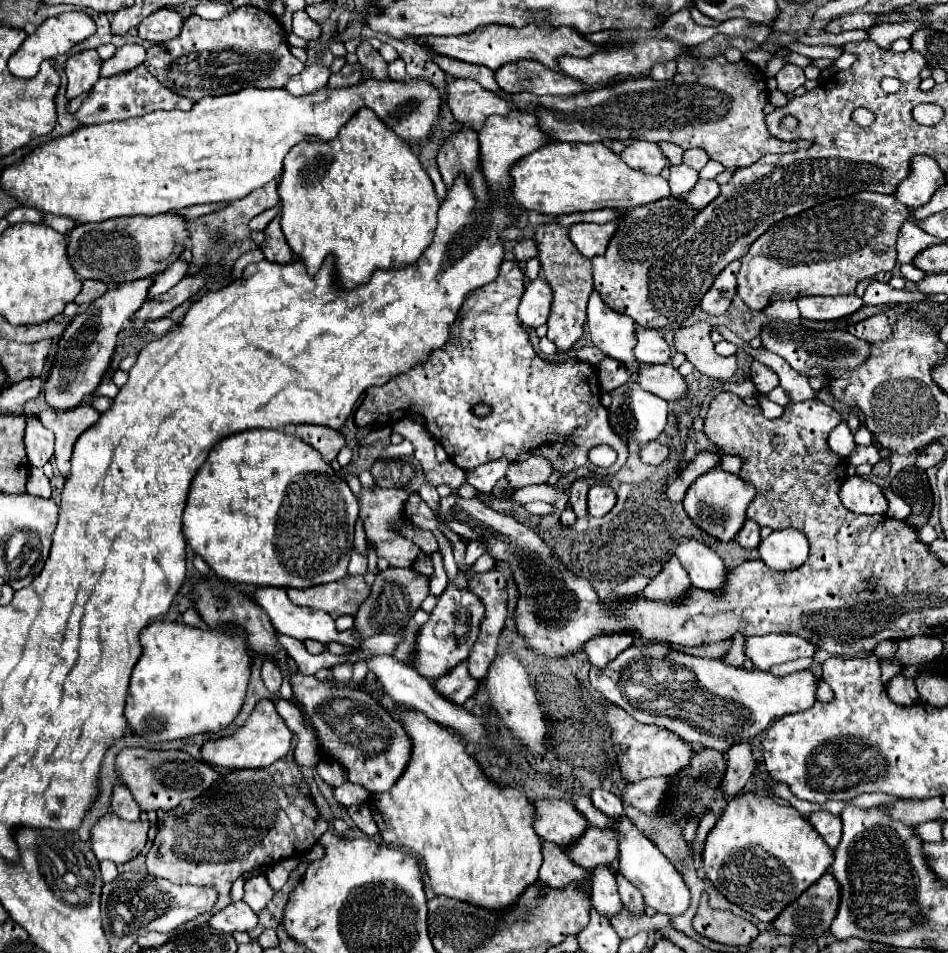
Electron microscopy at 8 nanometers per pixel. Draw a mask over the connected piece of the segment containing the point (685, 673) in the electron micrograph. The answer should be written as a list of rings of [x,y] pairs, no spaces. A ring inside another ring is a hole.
[[[634,643],[624,649],[616,659],[612,659],[606,667],[590,667],[592,687],[610,703],[622,707],[640,723],[660,725],[672,729],[680,739],[696,745],[704,745],[710,749],[724,749],[724,753],[736,741],[748,741],[760,735],[774,719],[806,711],[816,703],[816,687],[818,679],[810,671],[798,671],[786,677],[776,677],[772,673],[760,673],[758,669],[746,671],[742,667],[726,665],[722,659],[706,659],[680,653],[666,643]]]

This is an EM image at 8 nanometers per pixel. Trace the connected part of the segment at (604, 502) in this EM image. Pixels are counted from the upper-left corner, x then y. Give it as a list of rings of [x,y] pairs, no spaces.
[[[592,485],[588,491],[588,513],[592,517],[604,517],[616,505],[614,489],[606,485]]]

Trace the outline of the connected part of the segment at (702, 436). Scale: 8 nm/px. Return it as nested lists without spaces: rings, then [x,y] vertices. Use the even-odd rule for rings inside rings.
[[[688,427],[688,437],[686,437],[686,447],[684,447],[682,461],[678,463],[676,469],[672,469],[672,473],[670,473],[668,479],[664,481],[664,487],[666,487],[668,483],[672,483],[674,479],[678,479],[678,477],[682,475],[682,471],[686,469],[686,465],[688,465],[698,453],[702,453],[702,451],[710,451],[710,453],[714,453],[714,455],[720,455],[720,447],[716,447],[716,445],[708,439],[708,435],[706,435],[704,431],[694,431],[692,427]]]

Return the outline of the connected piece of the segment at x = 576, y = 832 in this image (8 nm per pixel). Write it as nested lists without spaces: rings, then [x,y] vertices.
[[[538,799],[534,801],[534,809],[534,831],[544,841],[552,841],[558,847],[570,845],[588,829],[588,823],[580,817],[580,813],[576,813],[570,801]]]

